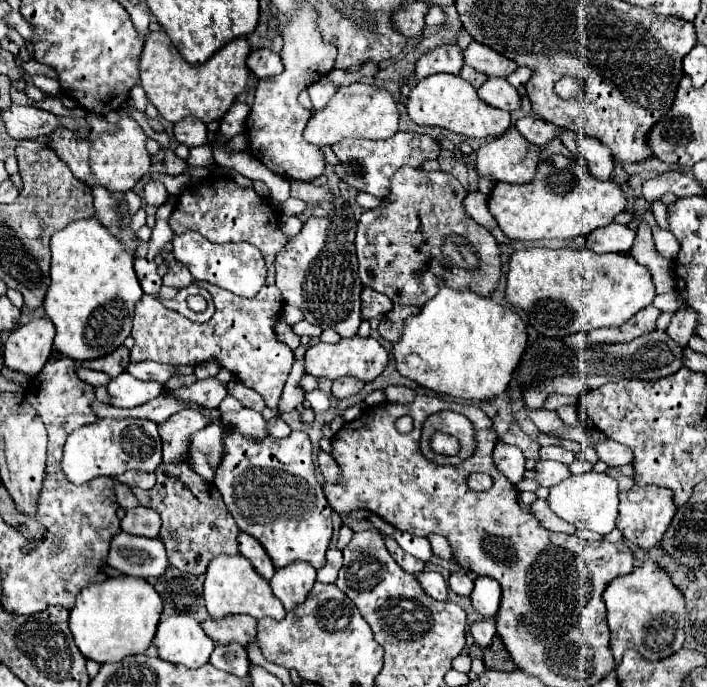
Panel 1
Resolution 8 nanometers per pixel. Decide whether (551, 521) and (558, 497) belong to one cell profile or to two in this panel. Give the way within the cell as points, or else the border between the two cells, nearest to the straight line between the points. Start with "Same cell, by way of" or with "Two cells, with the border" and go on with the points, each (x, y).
Two cells, with the border (547, 499), (547, 502), (549, 503), (551, 510), (555, 514), (557, 514), (559, 518), (563, 518), (563, 520), (570, 522), (577, 528)

